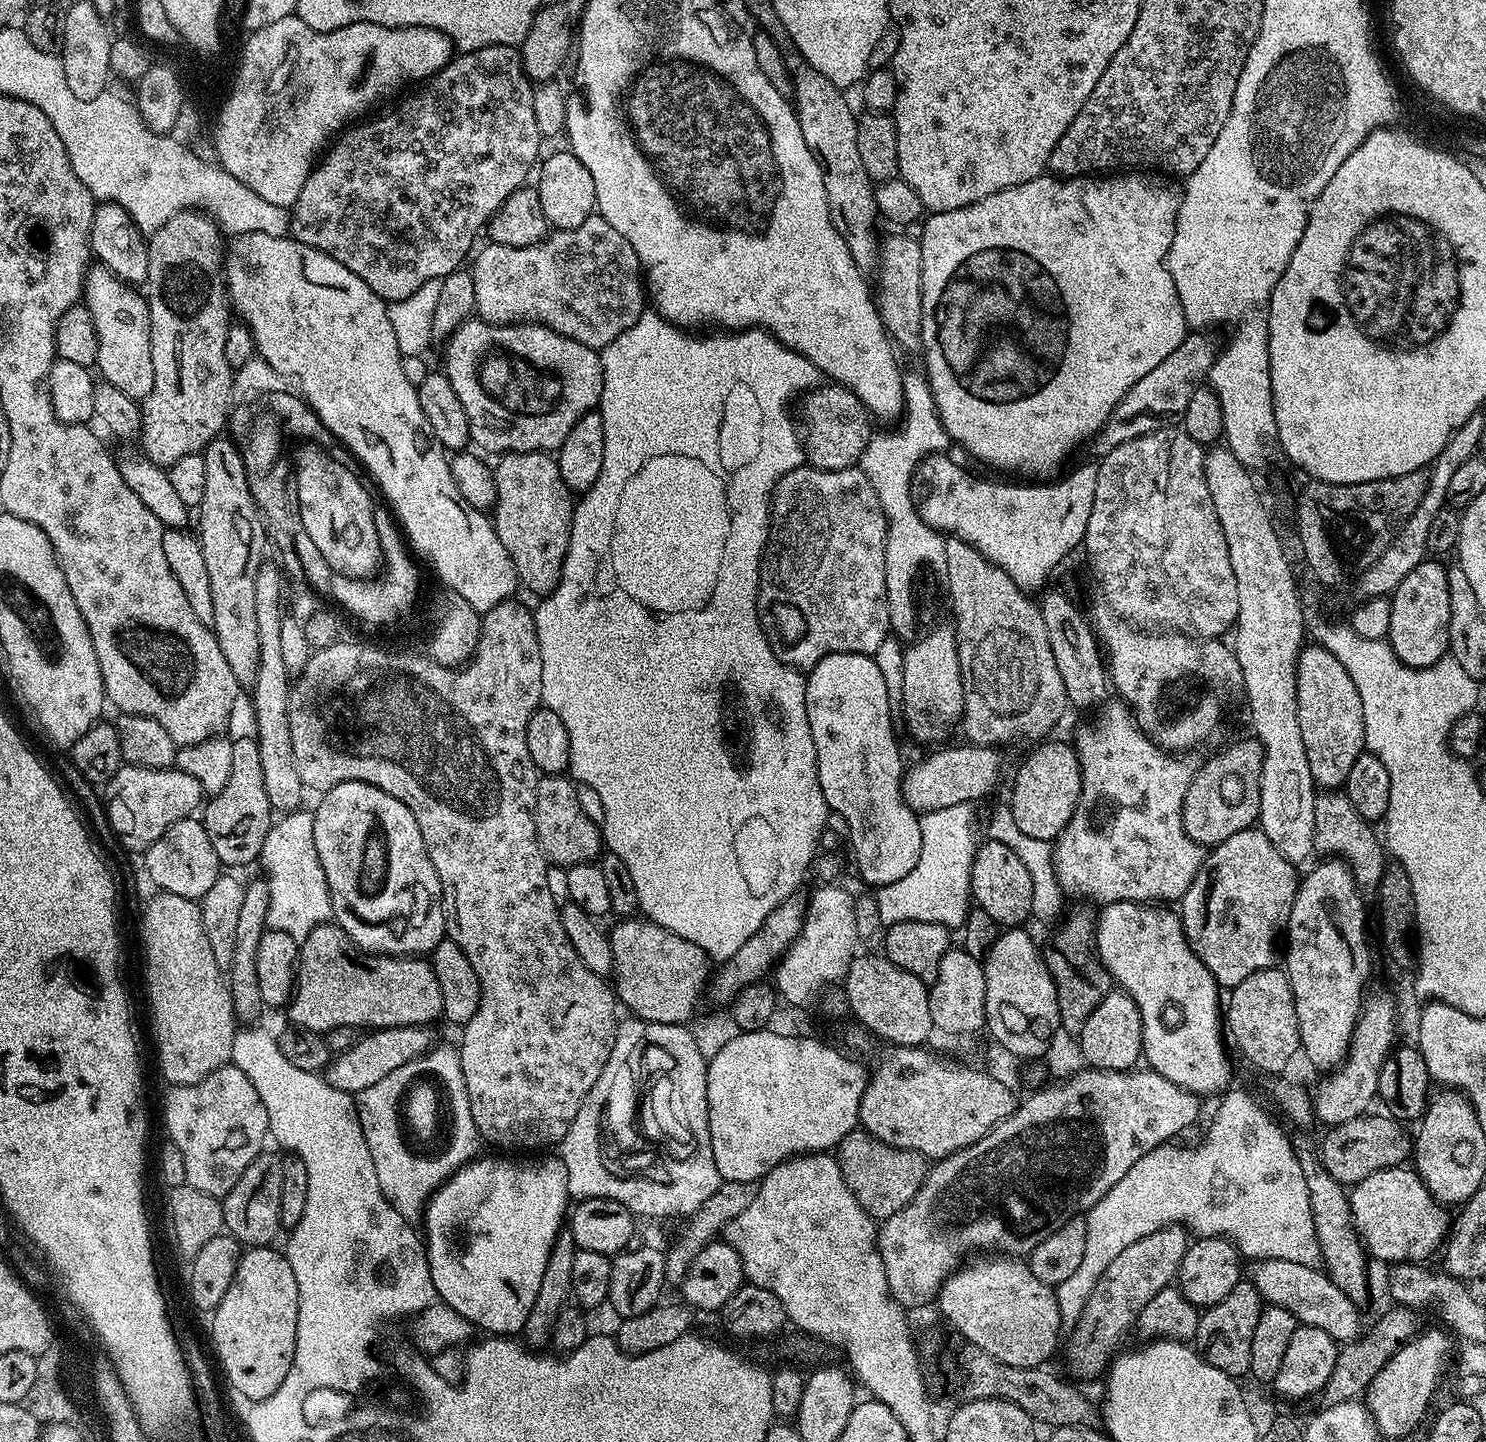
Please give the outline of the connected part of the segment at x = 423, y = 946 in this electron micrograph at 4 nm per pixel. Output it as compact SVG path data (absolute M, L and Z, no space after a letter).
M341 780L339 784L336 784L332 787L329 792L323 793L319 797L320 805L315 806L313 811L313 820L314 820L314 843L315 849L318 852L318 860L322 864L322 868L325 870L325 880L326 886L329 888L329 898L332 903L332 914L331 919L335 923L340 925L340 929L351 938L356 947L362 952L369 954L379 954L381 956L415 956L417 958L423 957L425 954L430 954L438 946L438 942L442 939L445 939L446 936L446 925L444 923L444 895L442 894L442 886L440 885L440 879L438 874L434 870L434 866L430 862L430 854L426 850L426 842L422 842L422 830L418 830L418 822L414 822L414 814L406 807L402 802L398 802L398 798L394 798L390 794L386 794L386 790L378 790L378 786L370 786L366 782L361 780Z

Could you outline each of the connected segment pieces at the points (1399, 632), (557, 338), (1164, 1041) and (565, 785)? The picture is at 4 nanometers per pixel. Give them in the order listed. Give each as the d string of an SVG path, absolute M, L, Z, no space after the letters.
M1425 558L1421 564L1414 566L1414 570L1410 570L1410 574L1406 574L1406 578L1402 578L1402 582L1396 587L1396 591L1391 593L1390 599L1392 605L1390 606L1390 630L1387 634L1387 641L1392 645L1396 657L1403 661L1404 664L1412 667L1431 668L1434 662L1438 662L1449 651L1448 646L1448 631L1450 630L1450 586L1448 585L1448 568L1445 567L1439 559Z
M472 318L456 327L446 344L448 381L466 410L471 443L485 448L480 449L485 453L555 453L566 442L566 434L600 403L604 389L600 352L544 324L488 324Z
M1114 900L1101 908L1104 909L1096 916L1096 955L1100 957L1104 969L1112 975L1113 981L1130 998L1134 998L1138 1006L1138 1014L1142 1018L1142 1056L1147 1067L1200 1098L1212 1096L1215 1092L1223 1093L1232 1080L1232 1064L1224 1049L1226 1036L1222 1031L1222 989L1216 983L1214 974L1210 974L1198 954L1194 954L1184 933L1179 911L1172 909L1171 912L1168 906L1134 900Z
M544 774L536 781L536 841L544 852L545 860L553 865L561 864L567 870L573 864L587 864L595 861L602 852L602 828L595 824L586 814L582 814L582 806L578 806L576 784L564 774Z

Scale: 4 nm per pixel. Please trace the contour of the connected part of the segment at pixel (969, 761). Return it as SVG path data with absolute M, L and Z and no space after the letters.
M963 742L957 748L939 747L925 760L909 767L900 783L904 800L917 814L946 810L946 806L972 804L988 795L1000 780L1000 756L995 747Z

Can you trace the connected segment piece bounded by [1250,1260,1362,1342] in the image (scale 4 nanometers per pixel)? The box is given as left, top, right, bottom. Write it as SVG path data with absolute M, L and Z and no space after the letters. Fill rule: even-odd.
M1262 1260L1251 1265L1250 1279L1260 1292L1260 1299L1268 1304L1277 1304L1290 1310L1300 1324L1309 1324L1318 1330L1326 1330L1337 1342L1351 1342L1360 1339L1360 1308L1338 1288L1319 1267L1302 1266L1302 1262Z

